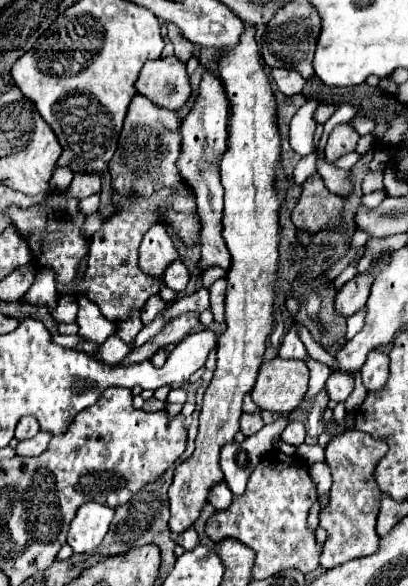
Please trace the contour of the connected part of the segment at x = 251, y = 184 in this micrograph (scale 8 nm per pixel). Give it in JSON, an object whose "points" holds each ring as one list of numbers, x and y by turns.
{"points":[[246,23,242,33,242,41,238,47,224,49,218,61,218,77,224,83,224,91,232,105,230,115,230,139,228,151,220,163,220,177,224,185,224,217,222,217,222,237,232,255,232,267,226,275,228,293,226,293,226,331,218,339,218,365,214,377,204,393,204,403,200,409,200,427,196,437,196,449,190,459,182,461,174,471,174,481,168,489,170,499,170,531,182,533,192,527,198,519,200,509,206,503,208,489,222,481,222,471,218,465,218,453,224,443,234,441,238,431,238,419,242,415,242,399,254,387,258,367,262,365,262,353,268,333,272,331,272,301,274,301,274,281,278,277,278,201,274,191,274,169,280,157,280,135,274,125,276,117,276,101,272,95,272,87,264,67,260,65,258,45,254,41,254,27]]}

